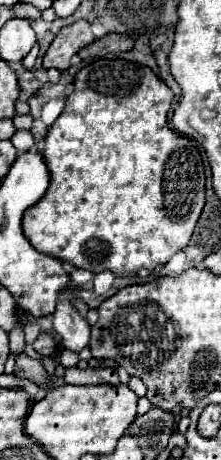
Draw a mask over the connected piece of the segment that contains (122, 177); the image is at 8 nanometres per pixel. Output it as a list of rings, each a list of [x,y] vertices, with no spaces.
[[[97,59],[83,67],[75,77],[75,91],[67,97],[65,109],[59,115],[59,119],[49,127],[49,133],[45,137],[45,149],[43,159],[49,169],[49,189],[47,193],[25,211],[25,237],[31,241],[31,245],[59,261],[67,261],[73,267],[87,269],[91,273],[111,271],[115,275],[125,273],[137,273],[139,269],[153,271],[157,265],[165,265],[169,257],[173,257],[177,251],[185,249],[189,245],[189,239],[193,235],[195,223],[203,211],[205,205],[205,173],[203,173],[203,159],[201,153],[189,145],[187,137],[179,137],[175,131],[167,127],[167,111],[173,103],[173,91],[149,69],[139,63],[129,63],[123,59]]]

